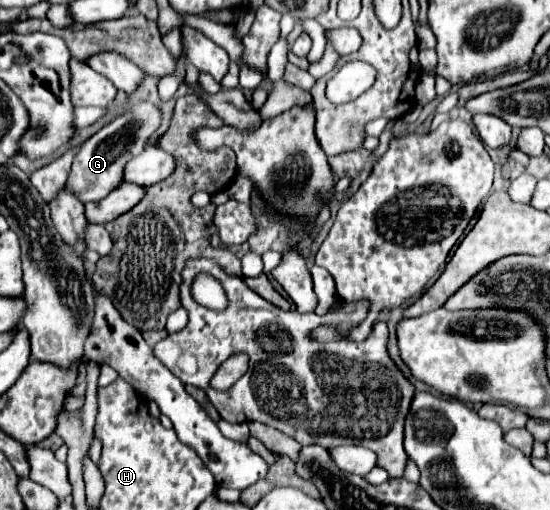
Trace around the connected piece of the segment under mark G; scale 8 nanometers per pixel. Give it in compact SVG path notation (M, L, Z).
M139 104L139 106L133 106L127 114L109 122L105 128L101 128L89 140L85 140L73 160L73 168L71 168L71 174L67 180L69 188L79 196L79 200L81 202L97 202L97 200L105 198L115 186L119 186L121 176L123 176L123 166L133 156L143 152L149 136L155 132L159 122L161 122L161 114L155 106Z

